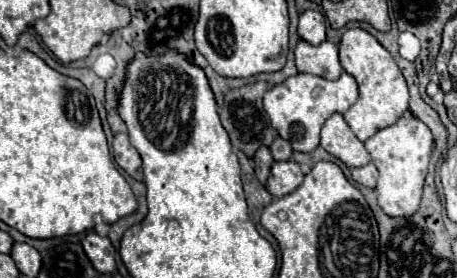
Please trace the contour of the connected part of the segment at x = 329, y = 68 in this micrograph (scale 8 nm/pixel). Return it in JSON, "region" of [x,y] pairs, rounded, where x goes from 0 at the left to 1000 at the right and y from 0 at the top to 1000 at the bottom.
{"region":[[[654,147],[646,176],[646,227],[650,227],[654,263],[681,263],[681,270],[698,270],[707,284],[733,291],[751,263],[737,191],[742,176],[720,147],[702,162]]]}

